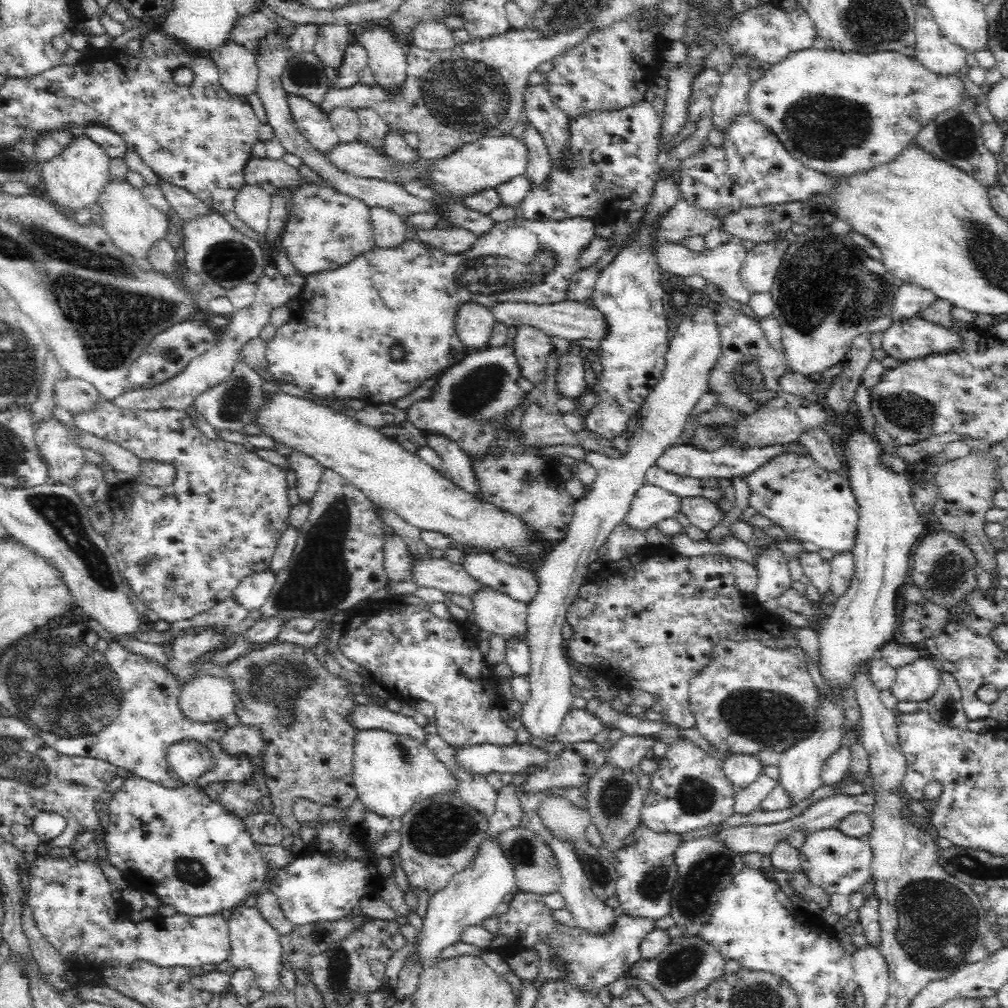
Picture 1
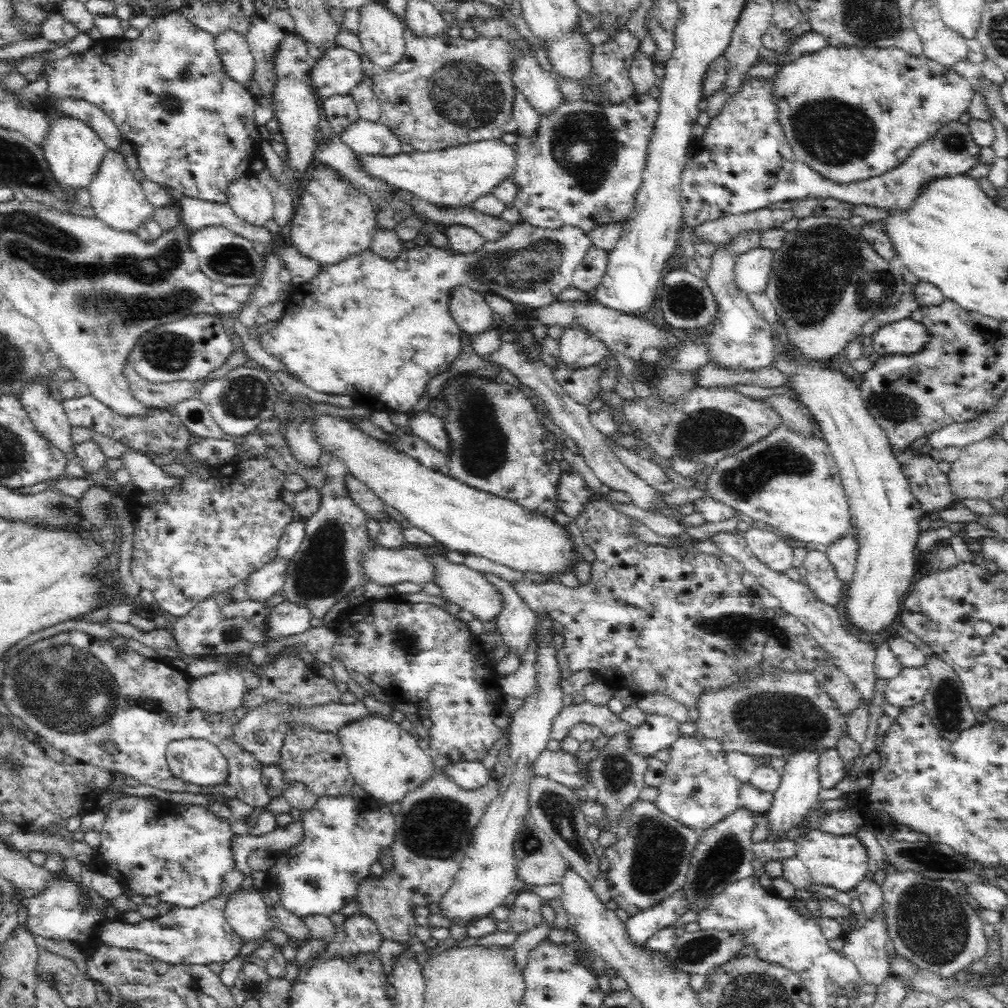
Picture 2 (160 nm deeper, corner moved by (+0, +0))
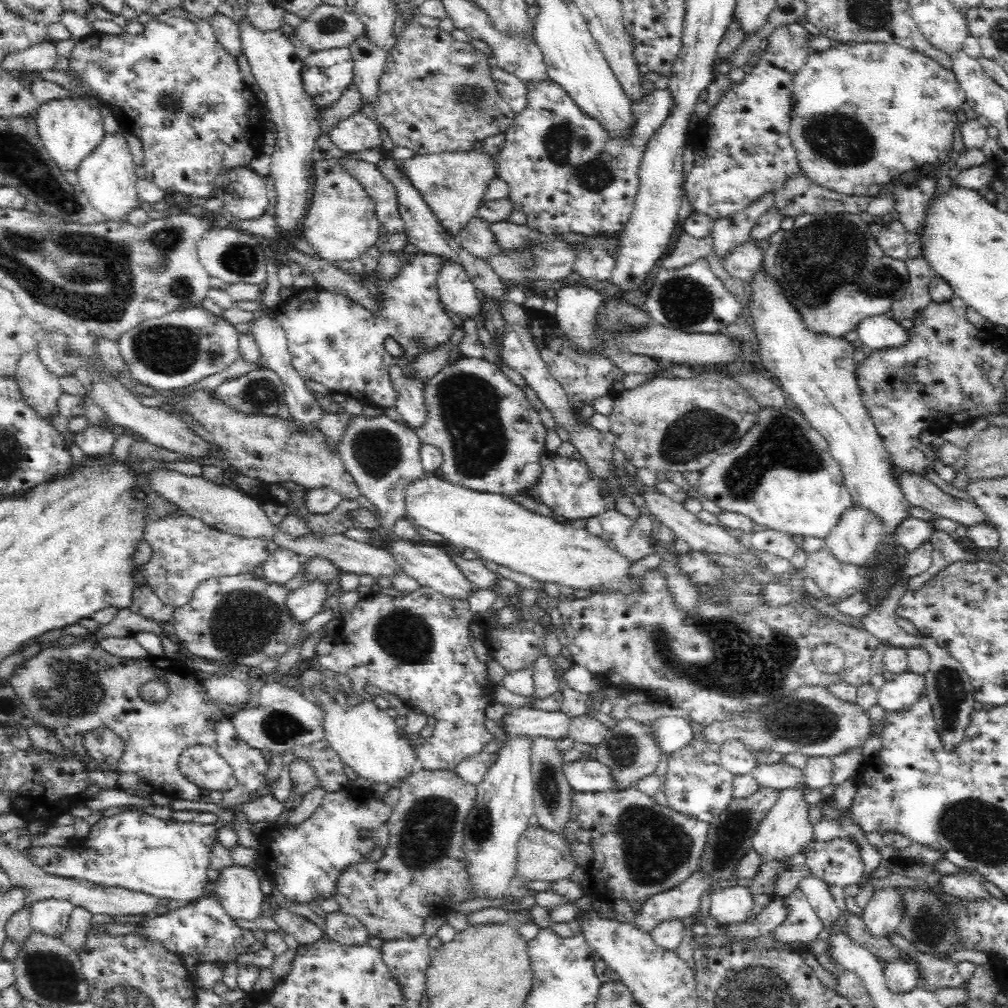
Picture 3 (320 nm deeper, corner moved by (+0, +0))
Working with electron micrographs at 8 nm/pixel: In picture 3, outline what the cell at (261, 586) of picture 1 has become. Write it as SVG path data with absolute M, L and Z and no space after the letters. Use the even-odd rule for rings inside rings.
M279 547L272 556L266 558L262 566L263 582L285 585L296 576L300 563L300 556L295 551Z

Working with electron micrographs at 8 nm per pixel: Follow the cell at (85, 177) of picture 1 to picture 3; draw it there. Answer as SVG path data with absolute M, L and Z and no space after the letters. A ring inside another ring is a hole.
M58 98L58 100L42 104L38 108L35 124L49 157L60 172L71 179L80 168L82 161L89 157L94 148L98 148L104 140L103 120L97 108L94 110L81 100Z

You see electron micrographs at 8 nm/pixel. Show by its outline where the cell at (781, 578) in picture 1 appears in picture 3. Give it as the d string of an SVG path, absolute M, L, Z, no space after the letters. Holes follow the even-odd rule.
M764 529L760 532L753 532L747 536L746 540L758 553L766 553L776 558L790 560L796 554L798 547L792 537L787 533Z

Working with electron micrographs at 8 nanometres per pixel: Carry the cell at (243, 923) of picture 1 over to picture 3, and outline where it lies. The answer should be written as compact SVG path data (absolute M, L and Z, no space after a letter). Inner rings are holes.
M233 866L220 870L216 889L221 906L232 920L257 920L266 897L260 890L261 872Z

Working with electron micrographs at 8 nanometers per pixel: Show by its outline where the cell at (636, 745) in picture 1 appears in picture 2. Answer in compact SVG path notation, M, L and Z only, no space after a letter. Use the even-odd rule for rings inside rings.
M645 715L645 720L630 732L630 752L647 758L659 750L667 749L681 735L679 726L668 715Z

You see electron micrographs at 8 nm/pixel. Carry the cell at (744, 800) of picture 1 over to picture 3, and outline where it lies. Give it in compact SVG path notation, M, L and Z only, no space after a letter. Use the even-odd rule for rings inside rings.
M784 761L771 765L758 764L752 770L751 775L758 781L758 784L762 788L769 788L776 791L781 791L786 787L805 782L802 769L792 767Z

